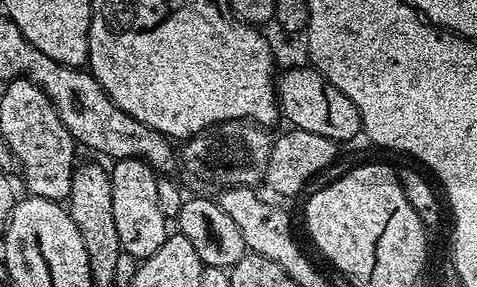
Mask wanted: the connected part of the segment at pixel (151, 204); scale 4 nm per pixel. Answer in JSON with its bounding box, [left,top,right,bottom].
[108,158,168,260]

